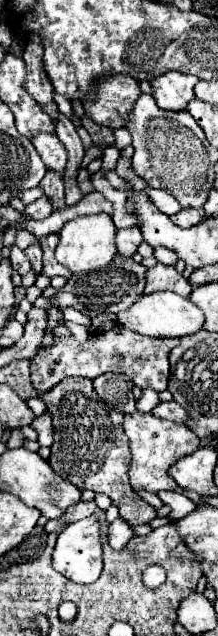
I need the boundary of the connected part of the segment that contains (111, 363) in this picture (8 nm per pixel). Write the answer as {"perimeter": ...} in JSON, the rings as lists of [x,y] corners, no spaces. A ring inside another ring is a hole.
{"perimeter":[[[117,324],[103,334],[89,336],[83,344],[75,342],[73,336],[65,336],[59,344],[39,350],[37,356],[31,358],[31,384],[35,390],[45,392],[65,376],[97,378],[105,372],[121,372],[127,374],[129,380],[139,388],[153,388],[155,392],[163,392],[167,390],[169,380],[169,352],[177,344],[177,338],[145,338]]]}

